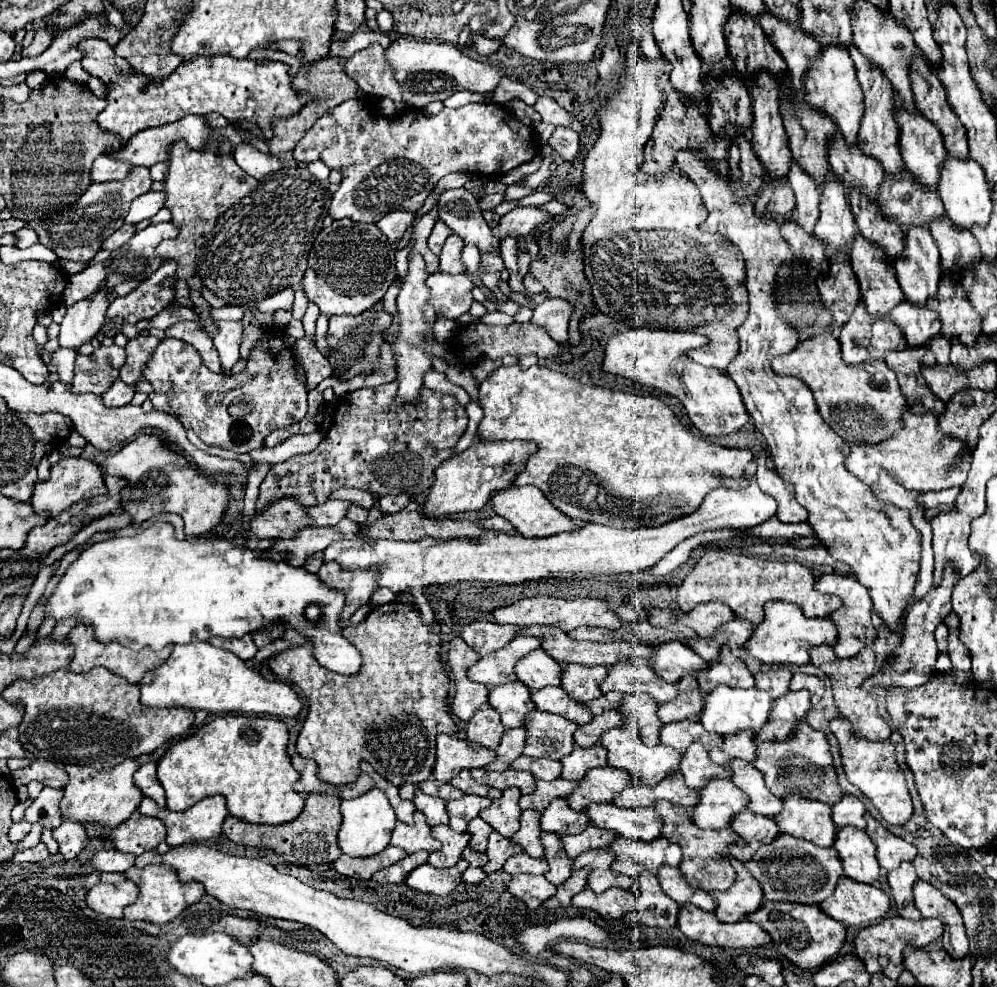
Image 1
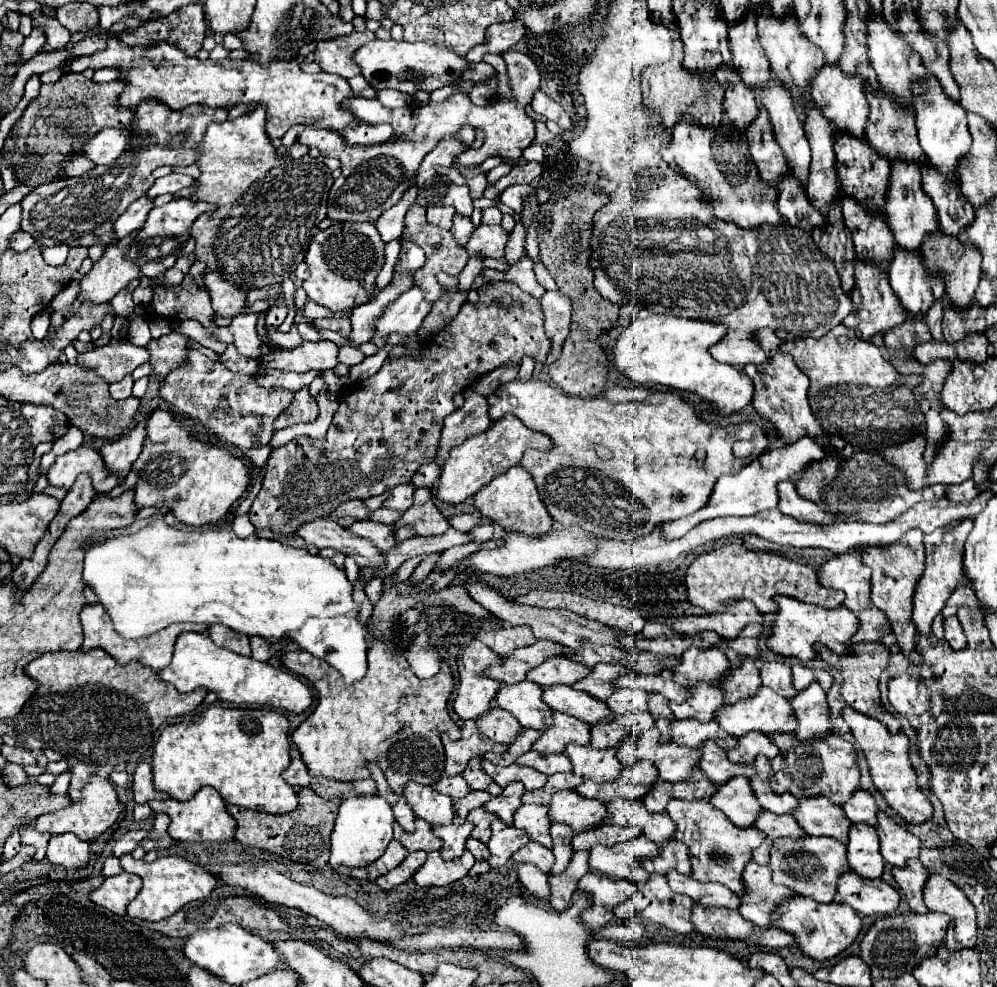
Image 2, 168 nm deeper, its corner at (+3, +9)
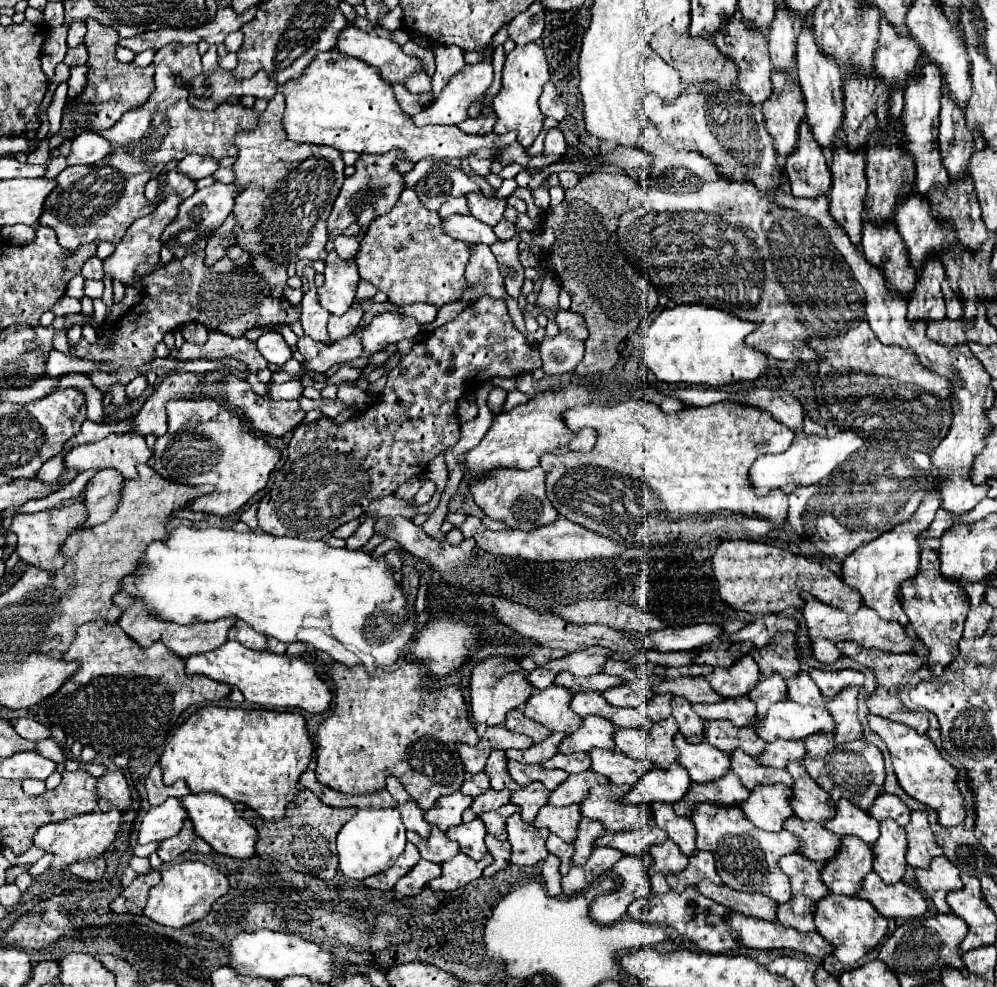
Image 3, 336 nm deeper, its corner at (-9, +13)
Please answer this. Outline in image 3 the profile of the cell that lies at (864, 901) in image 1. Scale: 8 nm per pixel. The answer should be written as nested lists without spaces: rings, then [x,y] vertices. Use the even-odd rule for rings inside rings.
[[[874,871],[864,879],[858,897],[870,901],[874,909],[888,919],[918,919],[928,911],[928,901],[918,889],[902,881],[896,885],[884,885]]]

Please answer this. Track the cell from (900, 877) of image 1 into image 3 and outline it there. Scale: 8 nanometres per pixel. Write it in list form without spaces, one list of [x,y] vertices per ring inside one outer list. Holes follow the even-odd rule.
[[[944,855],[934,857],[930,869],[916,869],[916,879],[920,889],[930,897],[940,913],[950,913],[950,905],[946,903],[946,895],[964,887],[960,879],[960,871],[952,865]]]

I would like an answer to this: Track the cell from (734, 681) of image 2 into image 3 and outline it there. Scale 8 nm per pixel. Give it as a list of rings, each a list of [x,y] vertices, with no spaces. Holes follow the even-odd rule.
[[[768,677],[762,679],[748,695],[756,707],[758,707],[758,719],[764,719],[768,713],[768,707],[772,703],[784,701],[788,697],[788,689],[786,689],[786,681],[782,681],[782,677]]]

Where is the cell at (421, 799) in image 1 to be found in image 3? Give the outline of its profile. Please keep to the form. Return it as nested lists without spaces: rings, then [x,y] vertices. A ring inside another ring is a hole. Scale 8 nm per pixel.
[[[456,791],[452,795],[440,797],[436,805],[424,813],[424,819],[430,825],[438,825],[440,831],[446,833],[450,827],[462,823],[462,813],[466,807],[472,805],[472,801],[474,801],[472,797],[466,797],[460,791]]]

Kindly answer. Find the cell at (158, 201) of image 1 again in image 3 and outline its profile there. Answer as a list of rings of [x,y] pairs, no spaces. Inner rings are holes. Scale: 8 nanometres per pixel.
[[[188,155],[178,163],[178,171],[186,173],[192,179],[202,179],[212,175],[218,169],[218,161],[210,155]]]

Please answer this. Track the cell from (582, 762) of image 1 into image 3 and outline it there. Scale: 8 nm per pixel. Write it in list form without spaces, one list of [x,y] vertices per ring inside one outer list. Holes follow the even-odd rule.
[[[590,751],[592,769],[608,777],[614,785],[634,785],[650,767],[648,761],[634,761],[616,751]]]

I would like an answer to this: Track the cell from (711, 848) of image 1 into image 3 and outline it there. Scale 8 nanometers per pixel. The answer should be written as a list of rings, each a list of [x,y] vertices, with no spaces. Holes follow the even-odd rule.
[[[696,805],[692,821],[698,831],[698,843],[706,843],[704,847],[714,855],[718,875],[728,887],[746,893],[762,893],[778,903],[790,901],[790,879],[778,867],[778,859],[782,855],[800,851],[802,845],[798,837],[794,837],[788,831],[766,833],[754,827],[740,807],[726,809],[724,805]]]

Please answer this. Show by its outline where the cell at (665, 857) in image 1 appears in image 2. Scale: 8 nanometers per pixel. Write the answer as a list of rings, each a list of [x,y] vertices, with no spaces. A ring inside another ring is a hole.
[[[676,839],[666,841],[666,845],[662,847],[662,853],[652,857],[650,861],[652,861],[656,873],[666,875],[668,871],[676,869],[678,873],[690,875],[690,857],[688,857],[688,849],[682,841],[676,841]]]

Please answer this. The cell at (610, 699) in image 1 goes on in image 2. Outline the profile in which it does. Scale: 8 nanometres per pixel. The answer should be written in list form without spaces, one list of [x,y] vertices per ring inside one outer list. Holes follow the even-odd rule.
[[[616,689],[604,703],[612,713],[622,715],[628,711],[646,711],[648,693],[642,689]]]

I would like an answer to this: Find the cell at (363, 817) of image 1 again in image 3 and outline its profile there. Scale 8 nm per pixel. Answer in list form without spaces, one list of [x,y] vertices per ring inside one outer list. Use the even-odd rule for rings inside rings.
[[[360,809],[338,833],[340,871],[348,879],[366,879],[394,865],[406,845],[406,829],[398,809]]]

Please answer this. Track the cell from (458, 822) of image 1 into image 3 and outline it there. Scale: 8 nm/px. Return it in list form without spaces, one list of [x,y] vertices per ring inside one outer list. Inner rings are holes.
[[[488,789],[486,793],[478,795],[478,797],[472,801],[472,805],[464,811],[464,821],[468,823],[470,819],[474,819],[474,817],[478,817],[478,815],[482,815],[482,813],[486,813],[486,811],[492,811],[492,809],[498,809],[498,807],[510,803],[510,795],[512,795],[510,789],[502,789],[502,791]]]

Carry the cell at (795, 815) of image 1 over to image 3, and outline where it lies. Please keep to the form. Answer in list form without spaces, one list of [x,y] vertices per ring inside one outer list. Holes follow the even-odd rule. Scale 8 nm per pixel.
[[[838,801],[836,805],[836,817],[826,821],[826,829],[838,833],[840,837],[844,835],[854,835],[872,845],[880,837],[878,821],[870,817],[866,811],[858,809],[856,805],[850,805],[850,801]]]

